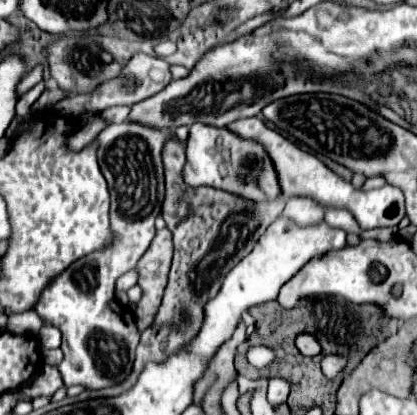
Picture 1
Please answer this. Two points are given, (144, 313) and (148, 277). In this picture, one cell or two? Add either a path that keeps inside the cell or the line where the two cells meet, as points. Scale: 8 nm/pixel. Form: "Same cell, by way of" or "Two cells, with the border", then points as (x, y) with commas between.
Same cell, by way of (152, 295)

